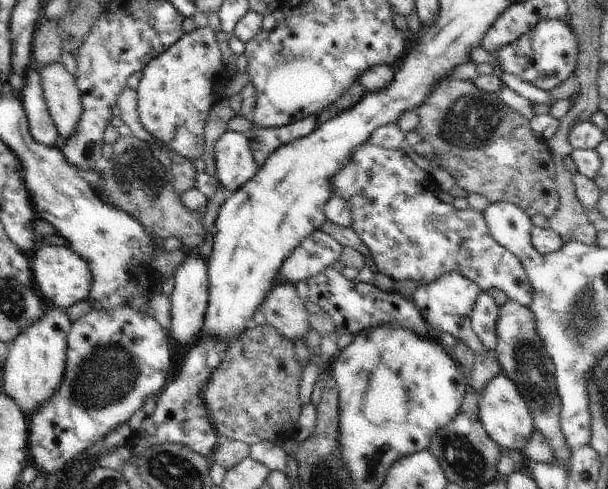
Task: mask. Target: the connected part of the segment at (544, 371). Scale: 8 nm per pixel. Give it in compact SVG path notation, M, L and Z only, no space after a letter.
M508 299L499 307L497 322L497 345L493 355L500 363L501 370L518 387L526 406L534 419L534 428L540 431L548 441L554 461L568 473L571 471L569 461L572 451L561 429L560 409L561 398L555 385L554 363L544 348L542 339L536 330L534 313L529 307L522 306L519 302Z

